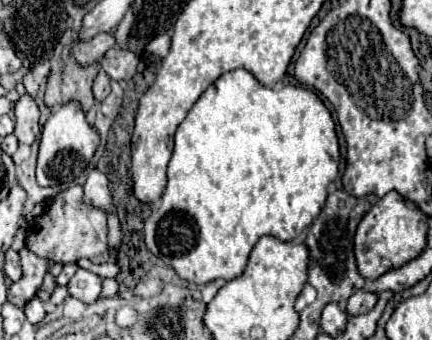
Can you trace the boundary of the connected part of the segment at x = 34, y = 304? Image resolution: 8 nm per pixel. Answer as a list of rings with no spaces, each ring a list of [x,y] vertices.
[[[35,297],[35,299],[31,299],[27,305],[25,305],[25,317],[27,317],[27,321],[29,323],[41,323],[43,321],[43,317],[47,315],[47,311],[45,311],[45,305],[39,301],[39,297]]]

